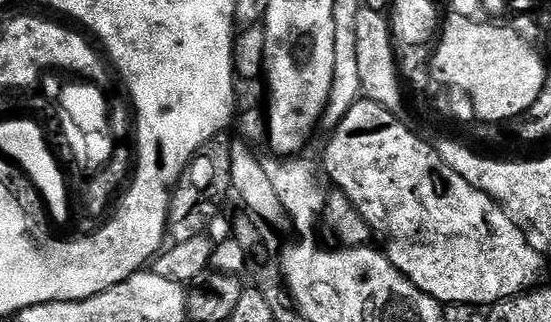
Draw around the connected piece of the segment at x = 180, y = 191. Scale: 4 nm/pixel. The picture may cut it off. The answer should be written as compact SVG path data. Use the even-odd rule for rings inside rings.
M221 135L211 139L196 152L192 162L184 168L184 173L176 182L168 203L167 236L173 242L203 237L208 232L208 224L221 212L220 204L233 192L230 175L230 151L232 141Z

